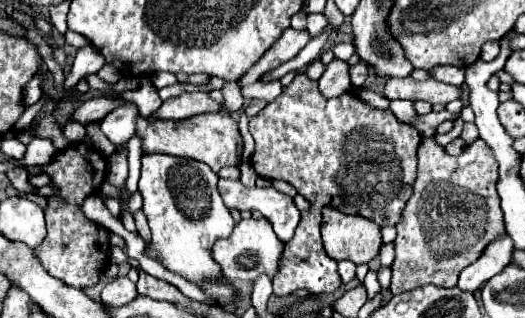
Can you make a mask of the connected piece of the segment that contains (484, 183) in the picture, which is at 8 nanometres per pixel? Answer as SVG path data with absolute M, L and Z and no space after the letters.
M424 137L418 149L418 177L416 183L412 185L412 197L408 199L402 219L396 225L398 237L394 241L396 245L396 259L392 263L392 285L390 291L392 295L406 293L424 285L436 285L436 287L454 287L458 273L472 265L484 249L500 239L506 233L504 227L504 217L500 209L500 197L496 193L496 179L498 179L498 169L496 169L494 155L490 153L490 147L482 141L476 139L470 143L458 157L452 157L440 147L434 137Z

